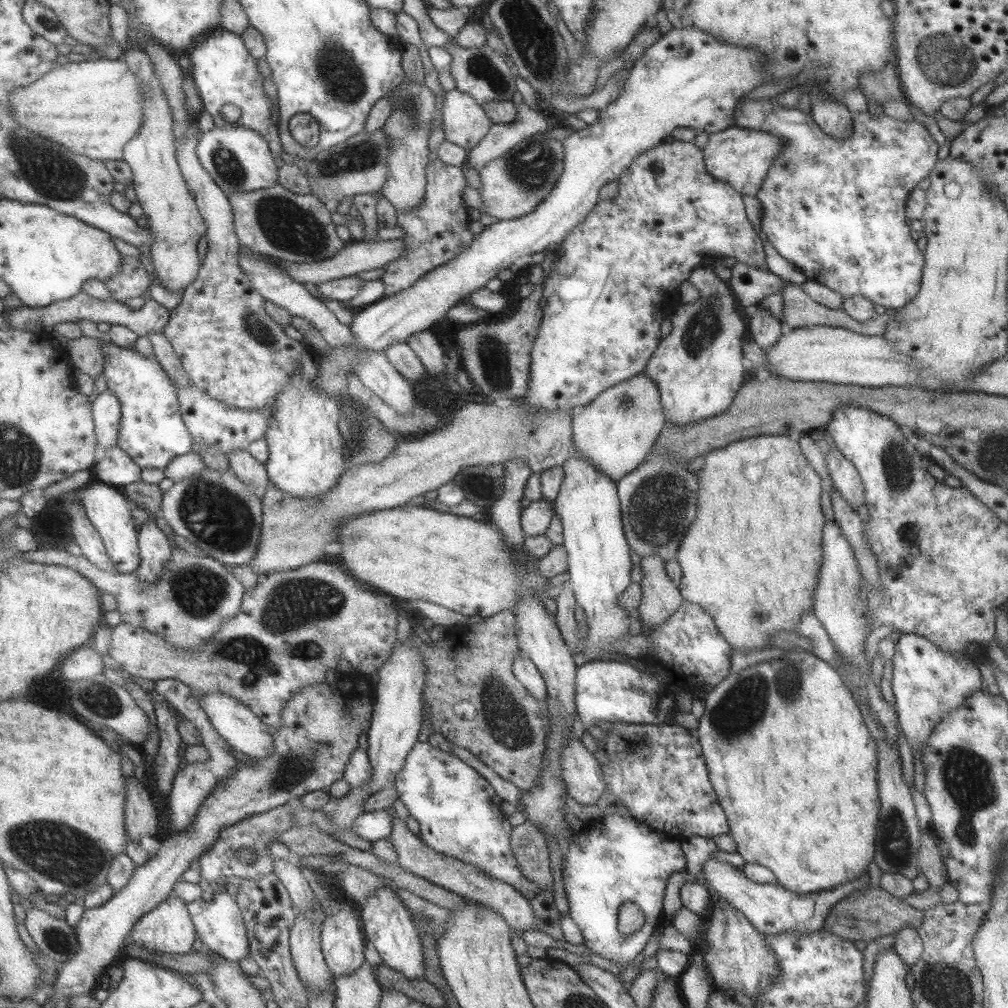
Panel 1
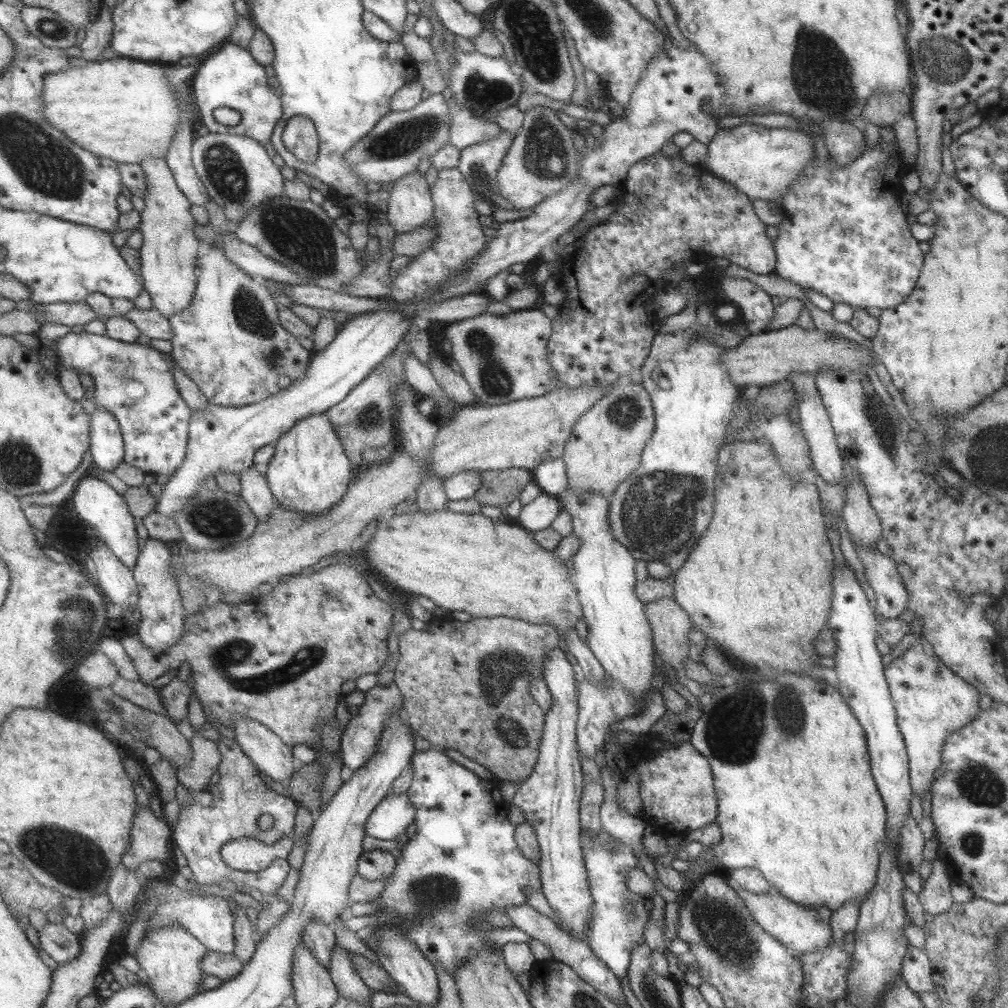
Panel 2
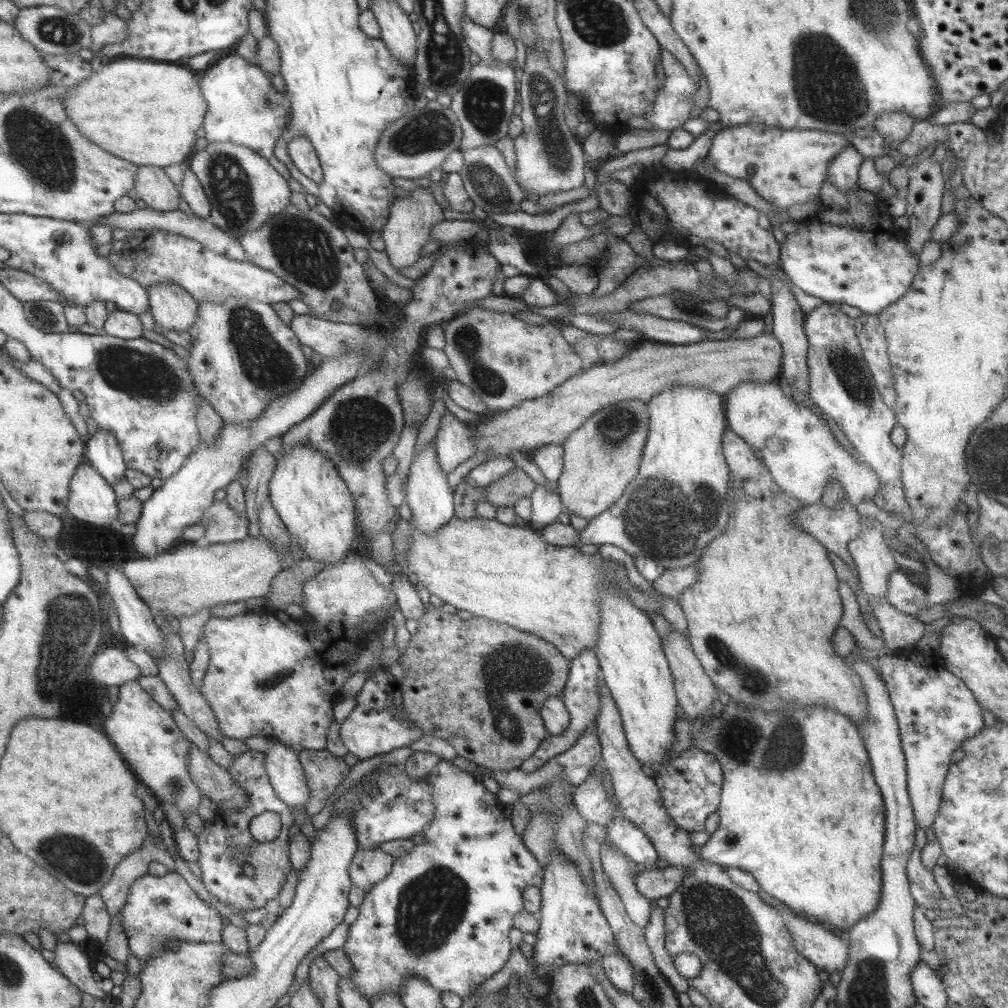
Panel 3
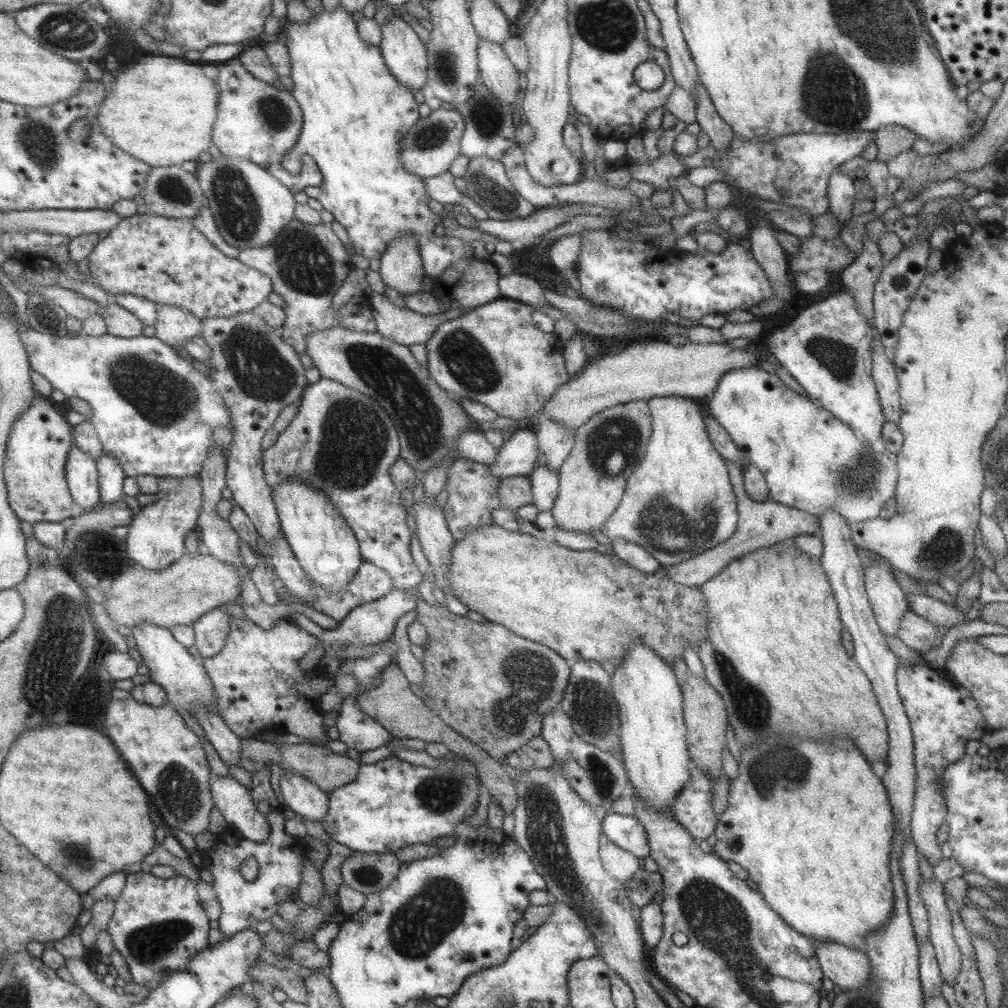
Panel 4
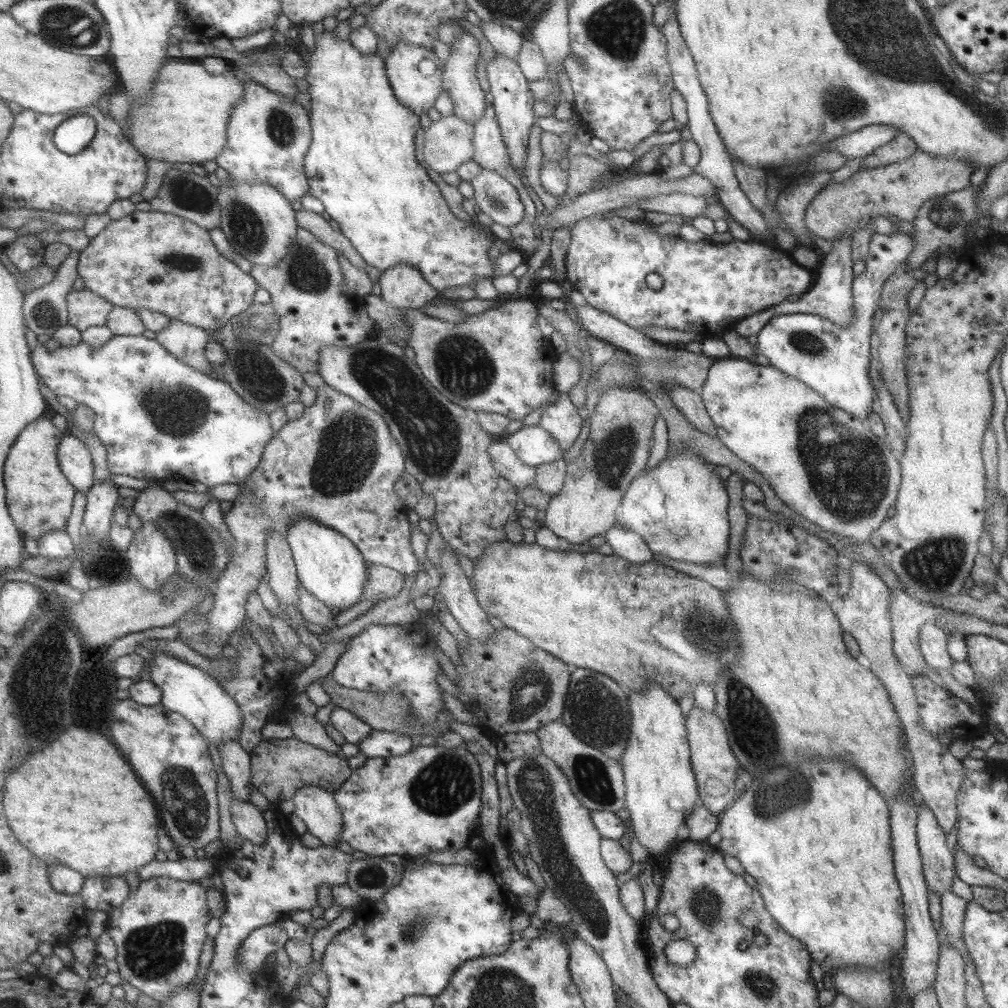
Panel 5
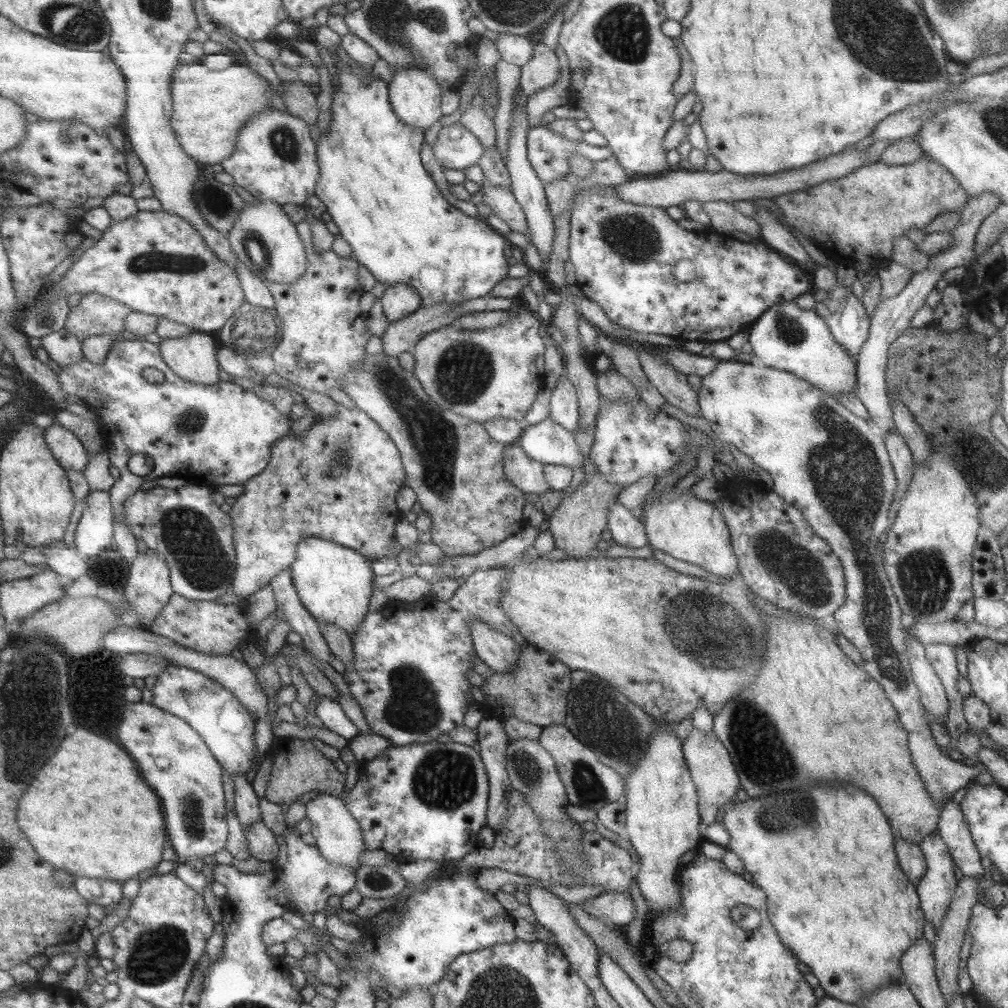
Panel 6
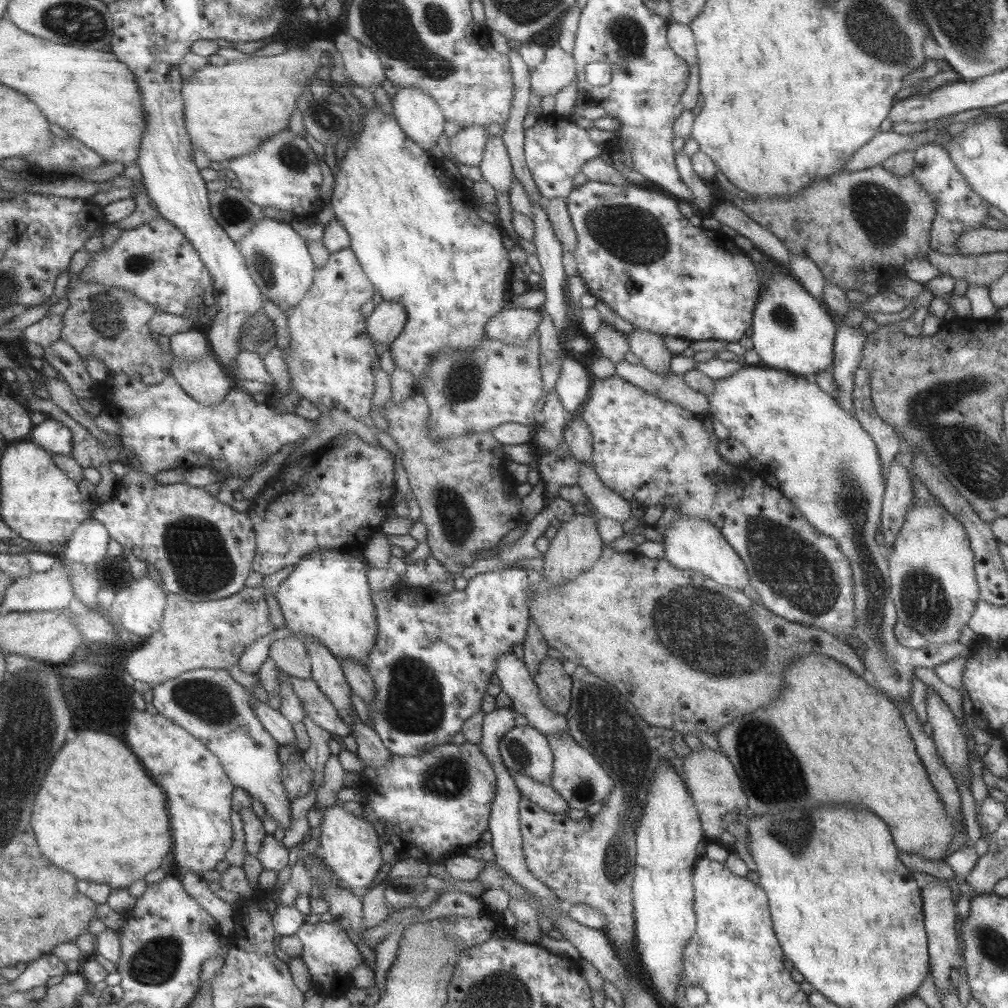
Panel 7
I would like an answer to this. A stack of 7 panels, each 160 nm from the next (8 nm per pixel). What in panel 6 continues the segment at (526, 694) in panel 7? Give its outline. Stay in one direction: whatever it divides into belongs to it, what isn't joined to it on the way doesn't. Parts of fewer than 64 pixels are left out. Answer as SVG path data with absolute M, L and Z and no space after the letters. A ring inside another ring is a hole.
M480 620L470 622L470 633L476 655L491 671L510 674L518 662L520 646L510 635L489 628Z

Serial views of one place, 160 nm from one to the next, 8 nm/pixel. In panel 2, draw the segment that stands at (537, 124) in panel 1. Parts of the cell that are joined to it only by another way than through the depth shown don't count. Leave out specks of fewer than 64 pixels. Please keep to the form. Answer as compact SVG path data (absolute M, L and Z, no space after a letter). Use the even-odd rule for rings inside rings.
M500 132L495 138L466 146L463 150L460 150L459 153L456 169L463 175L465 182L467 182L469 188L474 192L477 198L488 201L492 206L493 202L489 199L489 196L491 196L491 194L500 193L496 172L513 137L514 134Z

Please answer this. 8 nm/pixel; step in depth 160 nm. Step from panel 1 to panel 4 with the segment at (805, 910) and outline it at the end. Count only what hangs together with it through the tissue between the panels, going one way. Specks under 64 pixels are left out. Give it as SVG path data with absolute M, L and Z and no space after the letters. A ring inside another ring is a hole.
M822 940L815 944L814 955L824 977L841 990L862 988L868 982L870 964L863 950Z

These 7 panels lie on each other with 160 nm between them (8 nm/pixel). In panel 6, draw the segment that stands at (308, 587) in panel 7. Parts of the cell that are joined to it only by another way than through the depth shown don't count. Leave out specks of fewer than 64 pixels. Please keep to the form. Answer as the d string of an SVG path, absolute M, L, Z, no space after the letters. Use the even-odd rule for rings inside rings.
M315 537L302 538L297 543L296 557L289 568L291 583L301 604L317 622L334 624L351 635L362 625L368 613L374 580L371 563L356 550L336 542Z

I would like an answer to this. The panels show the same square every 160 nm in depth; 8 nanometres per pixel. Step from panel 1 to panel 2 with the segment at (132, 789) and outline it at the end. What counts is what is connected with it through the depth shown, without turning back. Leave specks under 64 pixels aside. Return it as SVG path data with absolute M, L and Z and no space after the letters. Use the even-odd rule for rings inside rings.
M137 807L131 823L131 837L121 865L136 871L141 863L153 860L165 864L169 860L169 839L172 830L163 819L155 818L149 807Z

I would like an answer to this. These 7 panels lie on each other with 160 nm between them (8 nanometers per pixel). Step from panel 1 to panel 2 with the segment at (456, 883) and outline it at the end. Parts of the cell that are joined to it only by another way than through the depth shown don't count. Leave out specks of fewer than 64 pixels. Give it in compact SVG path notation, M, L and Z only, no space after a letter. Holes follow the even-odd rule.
M523 903L519 906L506 906L506 908L501 911L513 922L513 928L519 928L527 937L536 938L543 945L547 946L552 952L551 958L570 966L581 980L584 980L589 986L598 990L609 1000L622 1002L622 1004L627 1005L620 980L617 980L607 966L596 958L587 941L569 937L569 935L561 931L549 917L539 914L536 910L533 910L533 907L529 904Z

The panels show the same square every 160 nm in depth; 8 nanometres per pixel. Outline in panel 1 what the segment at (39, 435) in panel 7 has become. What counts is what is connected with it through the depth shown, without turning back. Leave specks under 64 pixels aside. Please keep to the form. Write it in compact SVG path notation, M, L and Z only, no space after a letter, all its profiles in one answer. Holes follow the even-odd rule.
M98 480L96 483L87 483L82 487L80 498L83 498L84 509L88 517L101 533L114 569L119 573L132 573L139 566L140 554L137 554L139 535L135 532L135 526L133 526L133 520L131 520L125 496L119 494L115 490L114 485L108 485Z

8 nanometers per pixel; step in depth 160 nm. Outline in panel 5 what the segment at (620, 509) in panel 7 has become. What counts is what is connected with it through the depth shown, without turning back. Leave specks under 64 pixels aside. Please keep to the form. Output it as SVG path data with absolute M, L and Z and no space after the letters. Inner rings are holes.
M523 425L502 439L527 466L537 467L562 458L559 444L539 425ZM615 524L604 532L605 542L612 549L612 554L629 562L641 564L652 559L653 552L648 549L641 535Z

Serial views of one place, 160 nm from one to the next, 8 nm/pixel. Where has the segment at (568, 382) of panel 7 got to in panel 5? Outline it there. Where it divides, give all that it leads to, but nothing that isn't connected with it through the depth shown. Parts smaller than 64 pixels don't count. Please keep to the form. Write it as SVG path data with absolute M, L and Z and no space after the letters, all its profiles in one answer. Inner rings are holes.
M558 393L557 399L547 405L540 415L538 425L559 444L561 456L579 436L583 421L577 411L578 408L571 403L567 393Z

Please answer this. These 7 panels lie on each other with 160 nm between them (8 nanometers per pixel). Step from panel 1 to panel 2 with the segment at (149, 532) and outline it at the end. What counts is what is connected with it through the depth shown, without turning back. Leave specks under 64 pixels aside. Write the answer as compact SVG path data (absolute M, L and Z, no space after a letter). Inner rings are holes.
M147 537L141 546L137 566L132 568L132 575L136 579L139 590L138 608L141 618L137 622L136 635L144 646L151 650L166 652L173 646L183 632L185 612L178 592L178 583L174 574L170 572L170 549L165 542Z

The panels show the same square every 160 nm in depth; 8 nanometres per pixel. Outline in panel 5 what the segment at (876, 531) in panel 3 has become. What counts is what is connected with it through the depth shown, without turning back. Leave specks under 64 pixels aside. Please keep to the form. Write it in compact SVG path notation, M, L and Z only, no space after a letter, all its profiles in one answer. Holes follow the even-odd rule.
M903 591L889 592L893 654L910 673L923 674L926 662L919 648L919 629L925 623L934 623L938 614L944 614L949 610L935 604L919 604Z

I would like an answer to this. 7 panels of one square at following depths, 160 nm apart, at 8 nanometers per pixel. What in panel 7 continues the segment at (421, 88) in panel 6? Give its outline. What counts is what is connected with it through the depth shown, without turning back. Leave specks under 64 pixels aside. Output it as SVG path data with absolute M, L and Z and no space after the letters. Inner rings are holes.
M416 88L397 90L390 99L394 119L405 133L423 150L437 144L443 133L444 116L437 103Z

